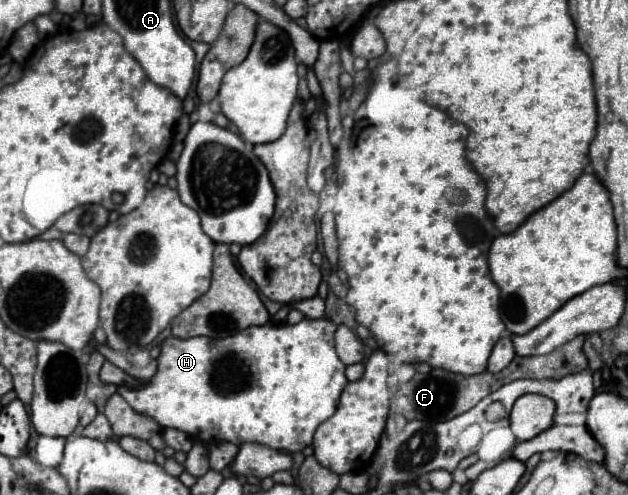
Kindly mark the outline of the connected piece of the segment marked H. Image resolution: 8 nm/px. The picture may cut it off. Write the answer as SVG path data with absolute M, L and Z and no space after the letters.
M304 318L298 324L250 326L228 338L166 338L160 346L156 374L138 388L118 386L118 394L144 416L150 416L162 428L176 428L200 442L226 440L232 444L258 442L282 452L302 452L312 444L314 430L334 414L340 392L346 386L344 364L336 356L332 334L336 324L318 318Z

